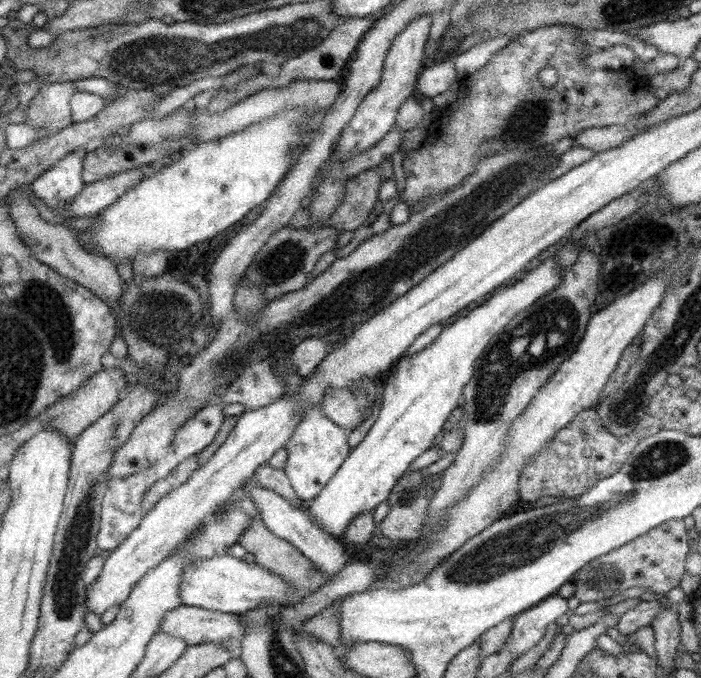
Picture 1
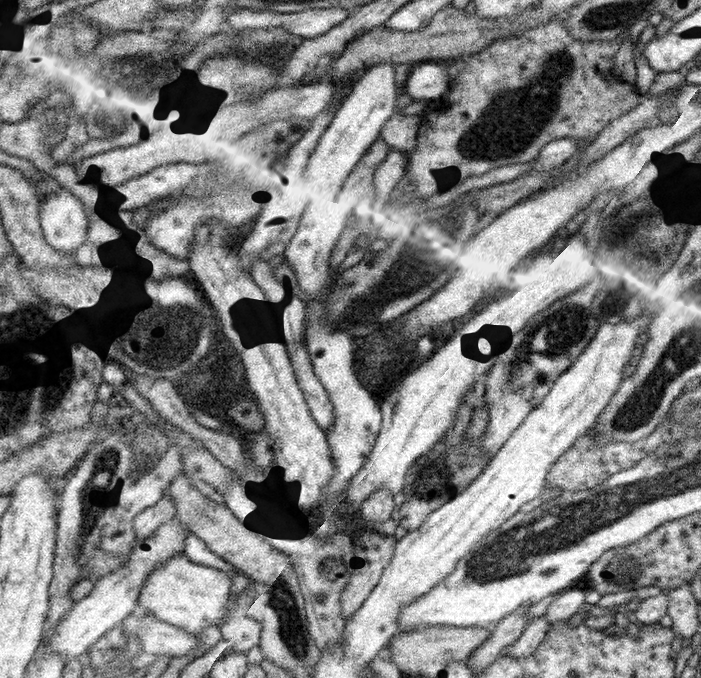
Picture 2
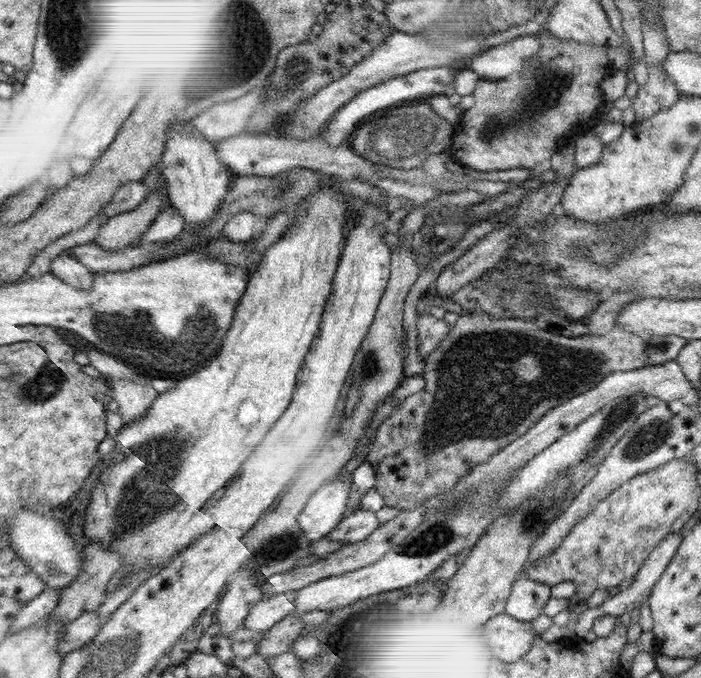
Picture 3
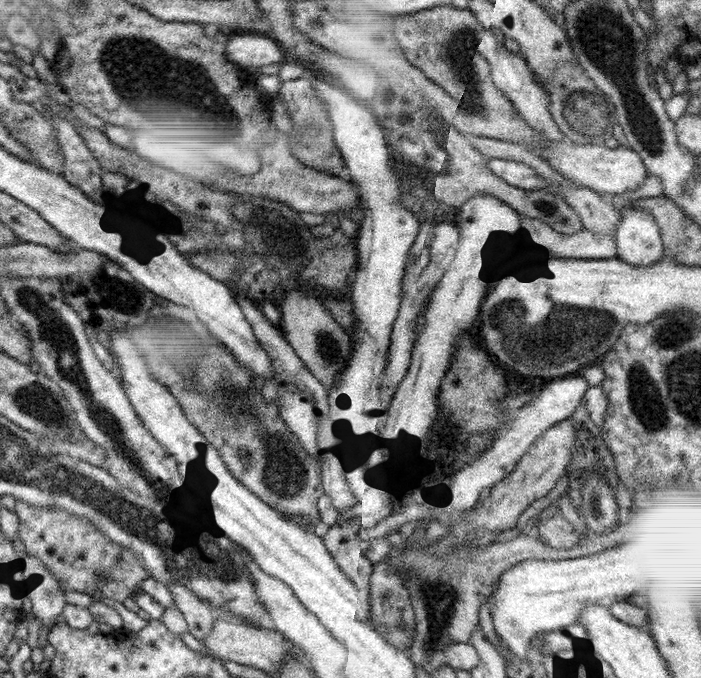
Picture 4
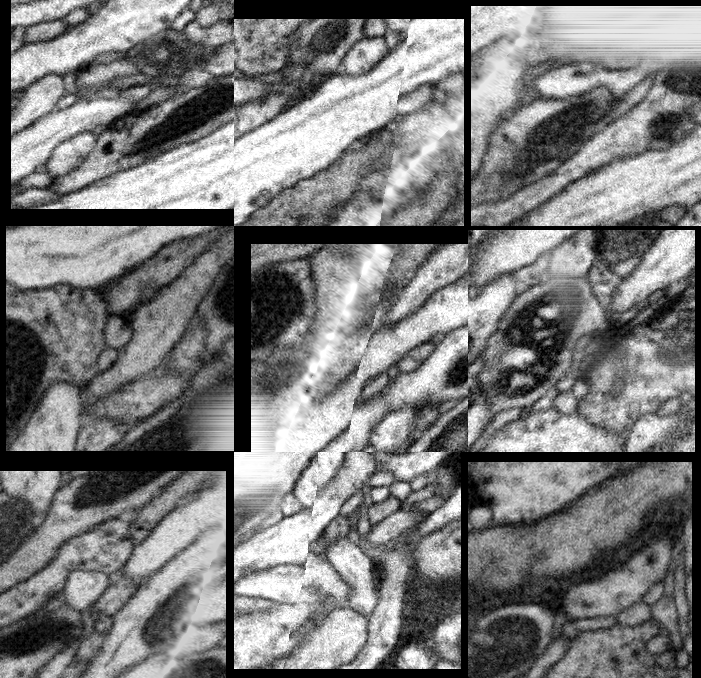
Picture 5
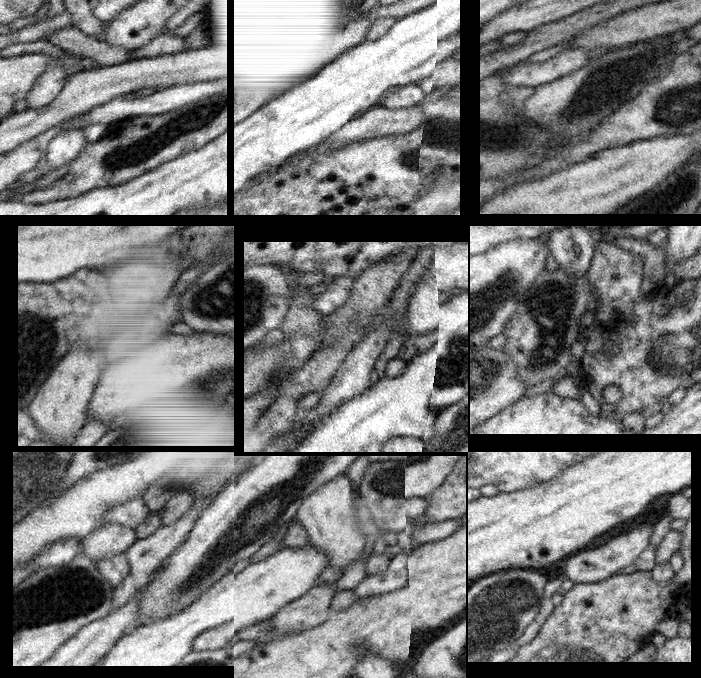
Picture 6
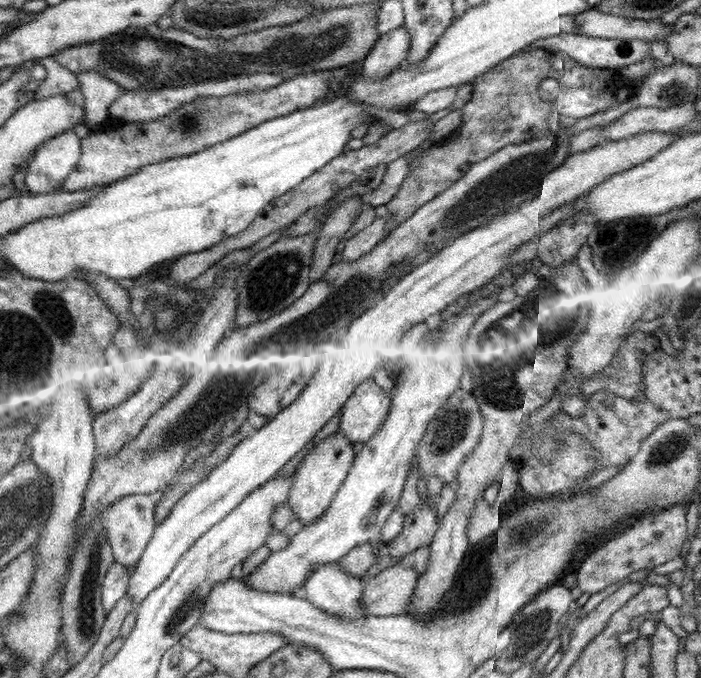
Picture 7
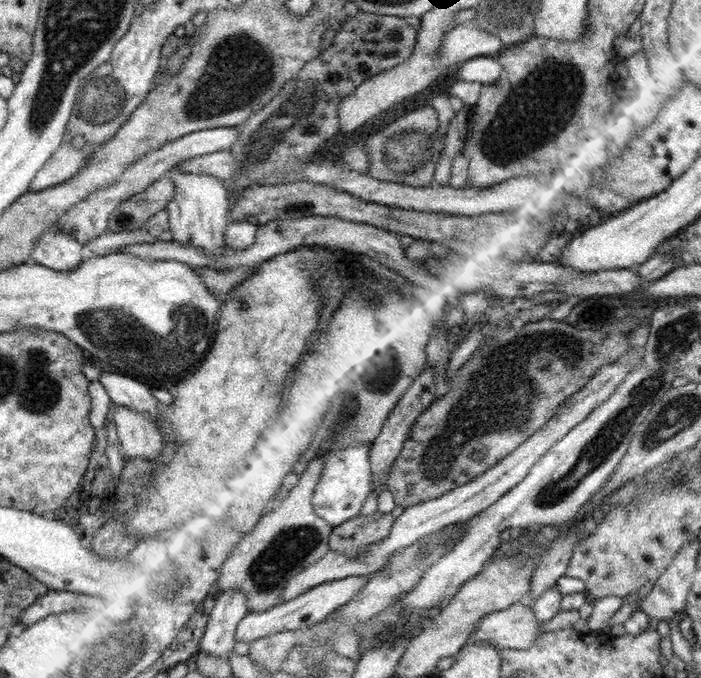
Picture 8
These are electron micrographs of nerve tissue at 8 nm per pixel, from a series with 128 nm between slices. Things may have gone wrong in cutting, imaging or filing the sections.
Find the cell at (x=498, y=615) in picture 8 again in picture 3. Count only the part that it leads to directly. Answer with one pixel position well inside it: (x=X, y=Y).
(x=505, y=639)

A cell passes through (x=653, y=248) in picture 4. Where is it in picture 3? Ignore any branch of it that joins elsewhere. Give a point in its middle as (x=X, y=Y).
(x=68, y=269)

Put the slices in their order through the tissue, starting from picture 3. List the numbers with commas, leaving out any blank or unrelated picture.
3, 8, 4, 2, 1, 7, 5, 6

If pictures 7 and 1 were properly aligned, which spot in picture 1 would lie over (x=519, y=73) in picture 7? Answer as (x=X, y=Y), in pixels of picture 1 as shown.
(x=514, y=58)

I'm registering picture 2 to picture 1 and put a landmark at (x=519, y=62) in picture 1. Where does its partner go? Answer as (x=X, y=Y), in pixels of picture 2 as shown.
(x=501, y=70)

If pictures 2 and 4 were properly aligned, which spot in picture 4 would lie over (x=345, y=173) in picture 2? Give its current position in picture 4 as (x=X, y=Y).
(x=343, y=148)

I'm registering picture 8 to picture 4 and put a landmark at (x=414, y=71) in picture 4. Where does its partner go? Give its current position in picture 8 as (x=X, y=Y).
(x=291, y=90)

